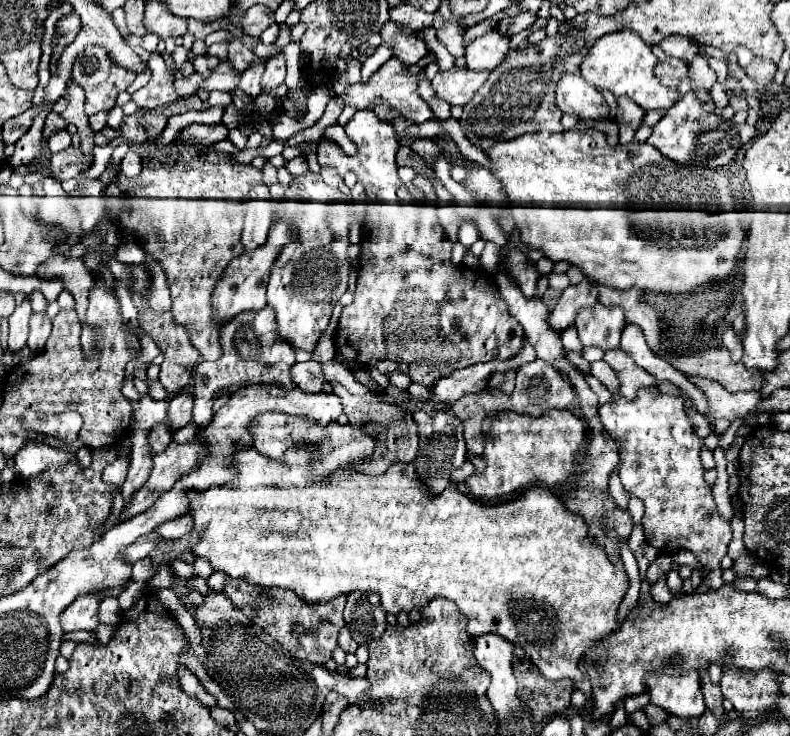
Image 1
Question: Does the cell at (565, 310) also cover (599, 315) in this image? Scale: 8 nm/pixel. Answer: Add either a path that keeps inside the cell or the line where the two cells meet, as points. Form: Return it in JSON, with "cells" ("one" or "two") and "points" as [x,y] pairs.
{"cells":"two","points":[[574,326],[576,315],[578,314],[578,311],[580,309],[591,307],[592,305],[595,305],[599,302]]}

